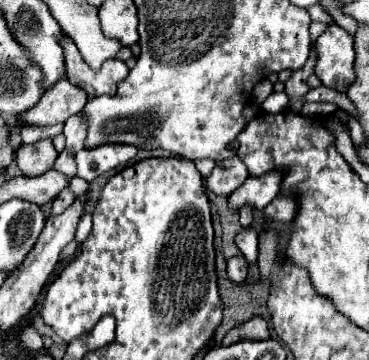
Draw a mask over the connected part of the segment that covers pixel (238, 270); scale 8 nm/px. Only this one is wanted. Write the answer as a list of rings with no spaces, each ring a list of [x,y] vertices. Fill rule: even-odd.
[[[234,256],[226,262],[226,270],[232,282],[244,282],[246,274],[248,274],[248,262],[244,256]]]

